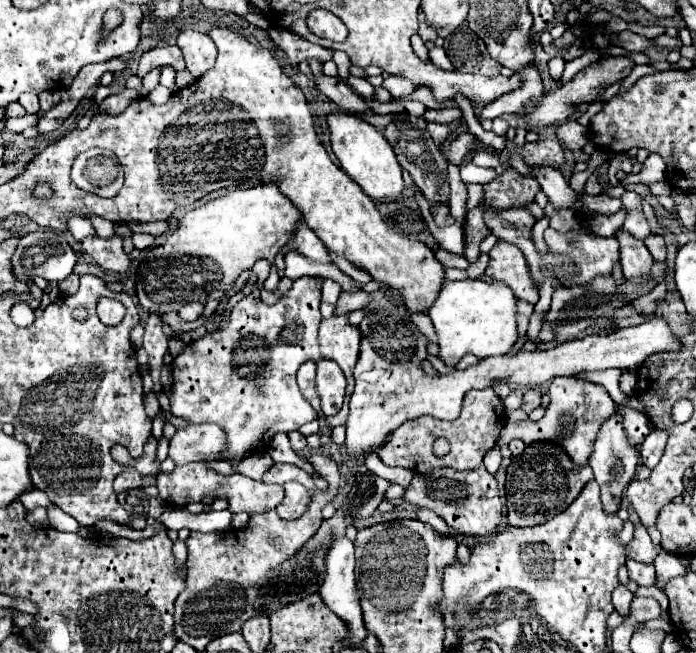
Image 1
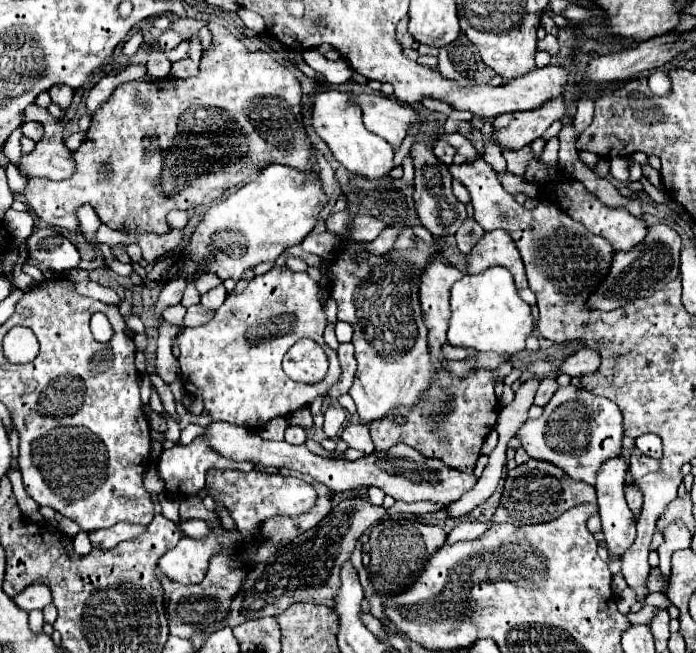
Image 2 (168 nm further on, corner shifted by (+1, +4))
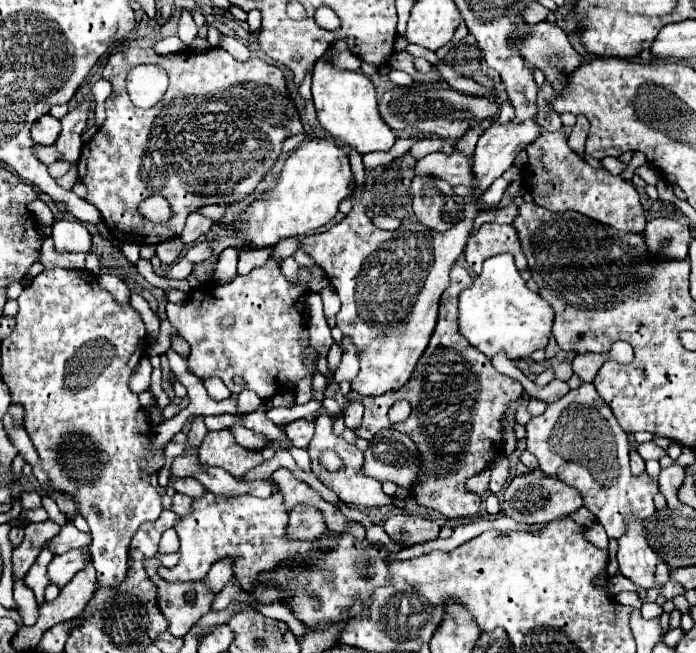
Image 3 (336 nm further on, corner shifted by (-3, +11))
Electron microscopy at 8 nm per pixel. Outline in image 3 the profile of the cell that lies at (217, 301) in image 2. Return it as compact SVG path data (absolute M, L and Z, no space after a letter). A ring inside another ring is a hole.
M229 247L219 255L219 263L217 263L217 269L213 275L215 283L225 285L225 283L233 281L233 277L237 275L237 257L239 257L239 251L235 247Z

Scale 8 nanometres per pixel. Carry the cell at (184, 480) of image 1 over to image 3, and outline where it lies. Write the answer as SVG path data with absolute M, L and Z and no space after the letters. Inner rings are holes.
M195 417L193 423L191 423L191 431L187 435L187 445L185 445L185 453L193 453L199 449L199 445L203 443L205 435L209 433L209 429L205 427L203 419L201 417Z

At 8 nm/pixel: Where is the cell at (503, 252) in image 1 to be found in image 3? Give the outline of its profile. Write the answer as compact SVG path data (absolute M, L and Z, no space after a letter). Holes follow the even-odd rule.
M483 223L481 229L469 237L465 247L465 259L469 267L479 273L481 263L487 257L493 257L497 253L511 253L515 257L517 269L527 269L525 255L521 251L521 243L517 237L517 231L511 225L495 225L495 223Z

